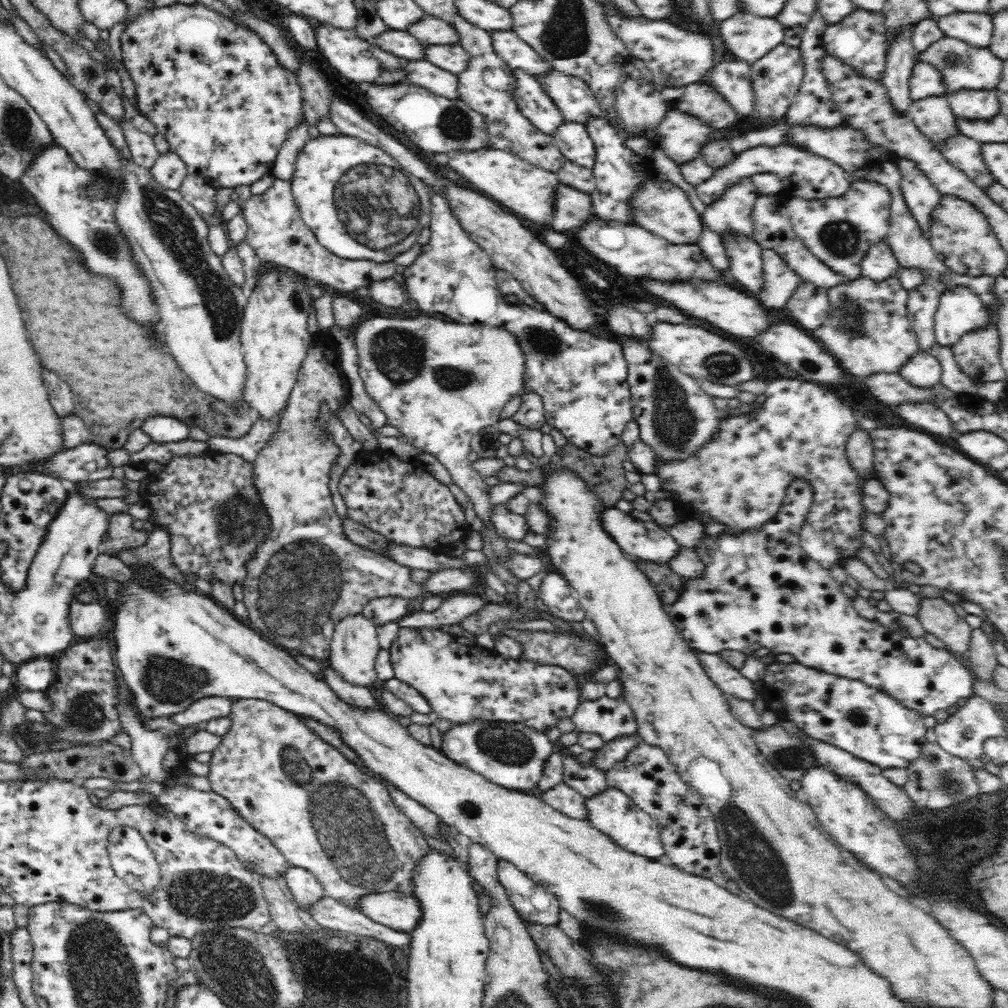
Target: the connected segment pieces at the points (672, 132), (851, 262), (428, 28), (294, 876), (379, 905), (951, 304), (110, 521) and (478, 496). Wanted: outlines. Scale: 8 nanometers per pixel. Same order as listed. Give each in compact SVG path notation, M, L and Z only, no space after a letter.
M672 109L658 126L654 143L664 149L672 160L681 164L702 154L703 144L716 129L702 116Z
M854 181L850 191L836 198L800 199L793 197L787 202L790 221L796 235L805 248L830 268L846 275L849 280L858 278L861 272L861 262L867 256L872 246L885 243L887 240L890 218L890 195L878 185Z
M427 15L422 22L412 27L410 33L420 39L425 45L432 44L458 44L460 33L448 21Z
M294 867L290 868L286 872L285 876L286 886L288 886L288 892L292 894L296 906L310 914L314 918L314 904L318 904L322 898L326 896L326 892L317 878L307 870Z
M400 892L367 895L362 900L362 912L390 928L412 933L424 920L420 899Z
M963 286L942 294L935 312L934 329L940 344L952 347L967 334L994 326L993 313L983 296Z
M116 511L107 515L107 521L101 534L102 552L112 558L124 558L126 552L146 544L148 534L145 530L136 530L131 525L134 519L126 511Z
M430 316L404 320L374 317L360 324L355 345L365 391L384 413L383 421L402 431L413 447L434 454L448 470L453 482L466 492L477 516L489 522L488 485L483 476L469 466L467 456L471 451L471 438L482 428L496 425L504 404L525 390L526 353L520 337L502 327L444 322Z

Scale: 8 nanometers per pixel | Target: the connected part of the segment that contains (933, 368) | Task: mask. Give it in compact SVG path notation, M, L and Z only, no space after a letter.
M922 350L900 370L900 375L906 380L924 387L936 387L941 384L941 374L940 361Z

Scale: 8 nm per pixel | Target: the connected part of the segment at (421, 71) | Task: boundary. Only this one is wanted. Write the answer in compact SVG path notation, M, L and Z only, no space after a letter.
M410 60L406 64L408 80L412 85L425 88L447 99L460 99L458 75L424 60Z

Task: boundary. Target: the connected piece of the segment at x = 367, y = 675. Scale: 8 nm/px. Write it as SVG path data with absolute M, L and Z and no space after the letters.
M360 614L336 624L329 644L329 657L323 663L334 675L340 676L340 680L369 689L380 682L376 670L380 649L377 627Z

